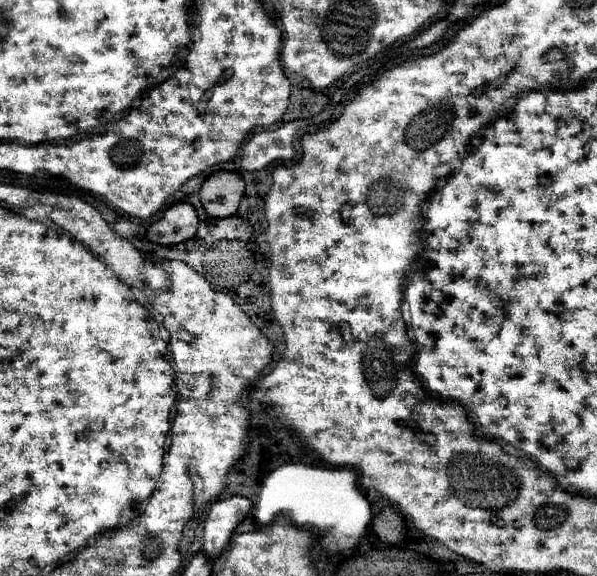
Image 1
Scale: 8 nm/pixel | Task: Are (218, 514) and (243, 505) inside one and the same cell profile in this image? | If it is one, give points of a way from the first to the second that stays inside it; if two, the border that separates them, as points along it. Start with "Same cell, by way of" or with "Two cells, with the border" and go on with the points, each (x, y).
Same cell, by way of (230, 505)

